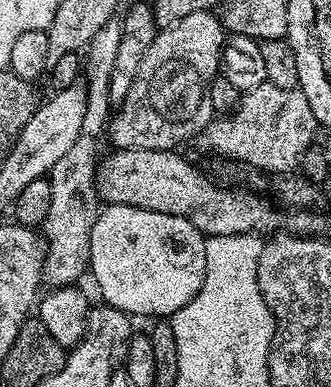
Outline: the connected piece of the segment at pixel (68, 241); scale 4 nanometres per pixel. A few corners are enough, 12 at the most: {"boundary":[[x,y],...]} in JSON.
{"boundary":[[121,28],[88,46],[83,136],[52,167],[42,282],[78,283],[100,212],[92,138],[112,111]]}

